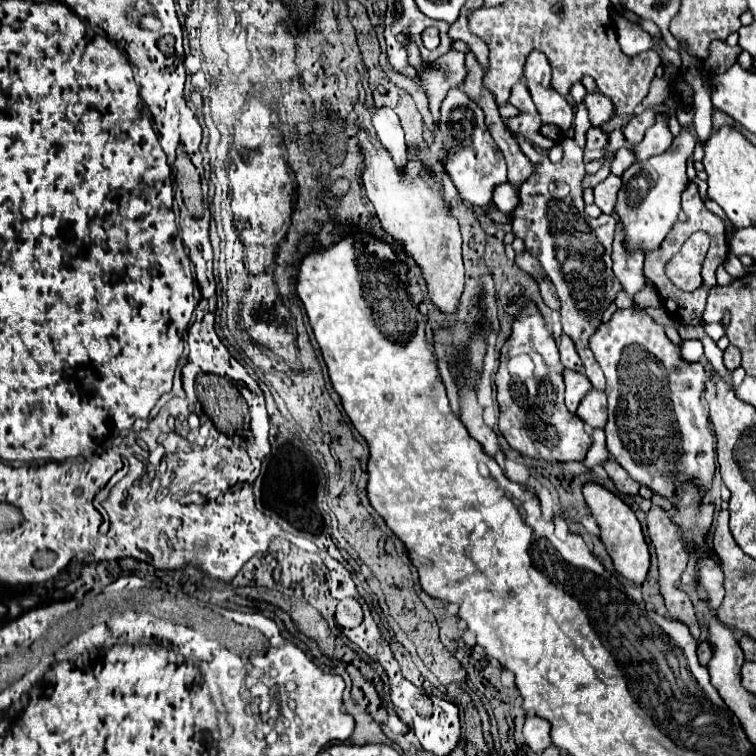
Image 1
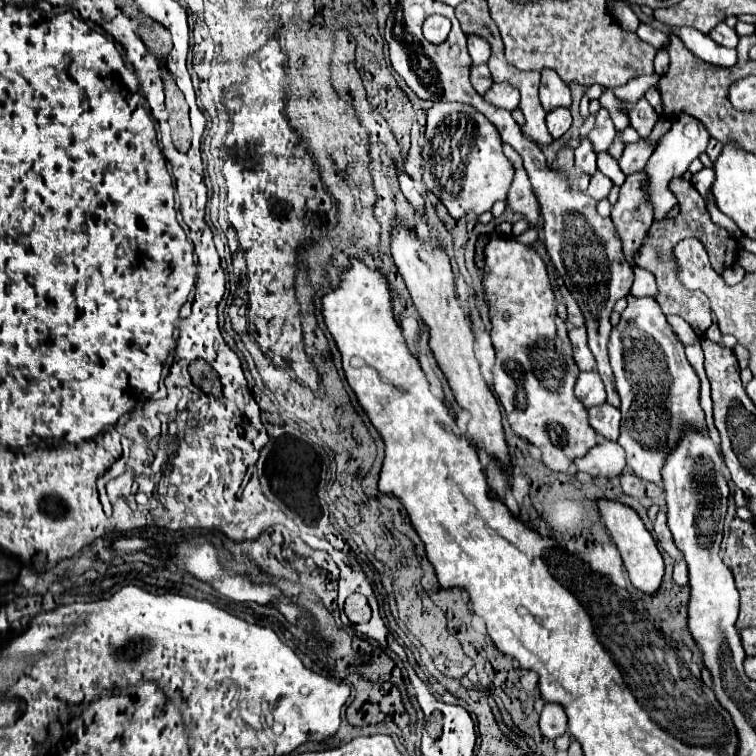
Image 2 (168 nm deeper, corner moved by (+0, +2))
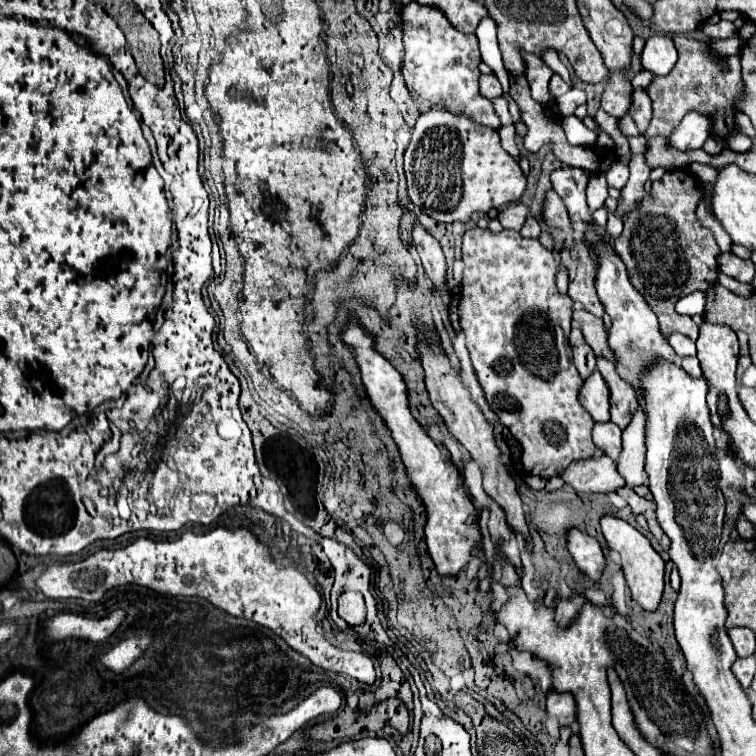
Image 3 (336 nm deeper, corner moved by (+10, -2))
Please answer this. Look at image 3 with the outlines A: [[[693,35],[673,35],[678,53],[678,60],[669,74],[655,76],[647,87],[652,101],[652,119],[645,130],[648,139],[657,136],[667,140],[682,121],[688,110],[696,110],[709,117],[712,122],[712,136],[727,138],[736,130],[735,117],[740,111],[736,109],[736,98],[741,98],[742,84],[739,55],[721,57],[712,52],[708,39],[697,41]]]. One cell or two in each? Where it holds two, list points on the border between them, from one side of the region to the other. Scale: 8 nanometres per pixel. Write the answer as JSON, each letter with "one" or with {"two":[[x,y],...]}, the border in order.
{"A":"one"}

